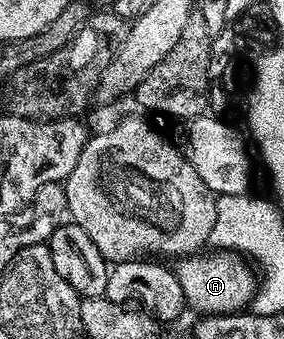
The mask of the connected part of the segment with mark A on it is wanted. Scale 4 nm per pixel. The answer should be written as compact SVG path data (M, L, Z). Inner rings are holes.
M216 252L214 256L206 253L183 257L179 261L182 263L176 266L187 307L191 311L199 310L197 313L202 316L245 311L253 303L256 293L256 274L251 263L237 252Z

